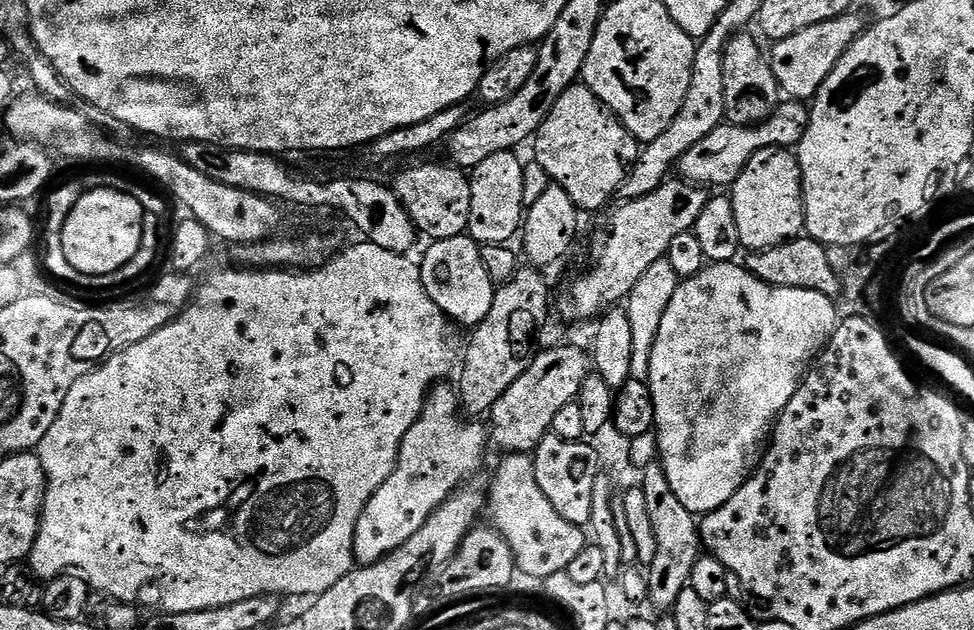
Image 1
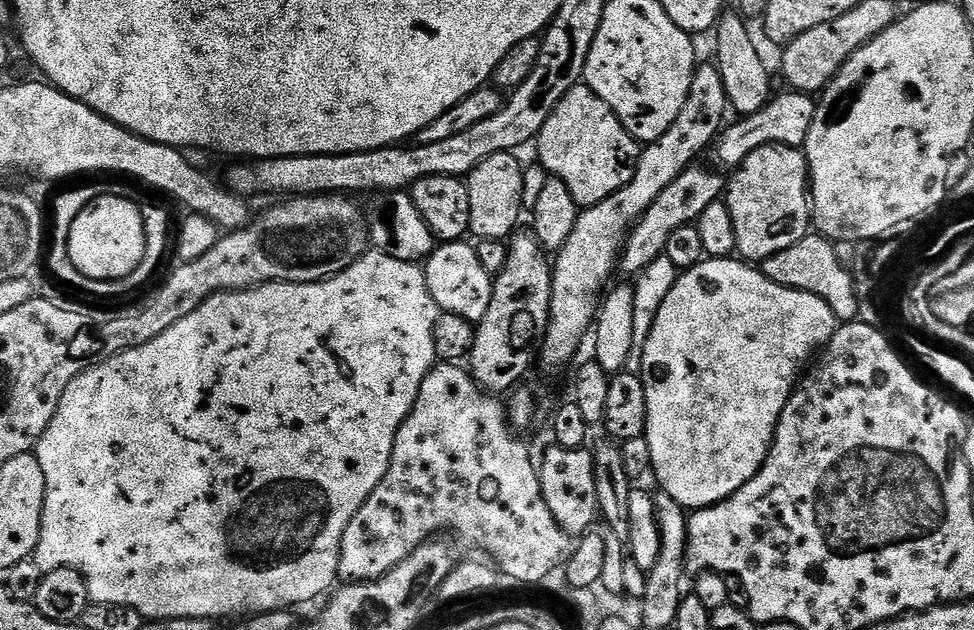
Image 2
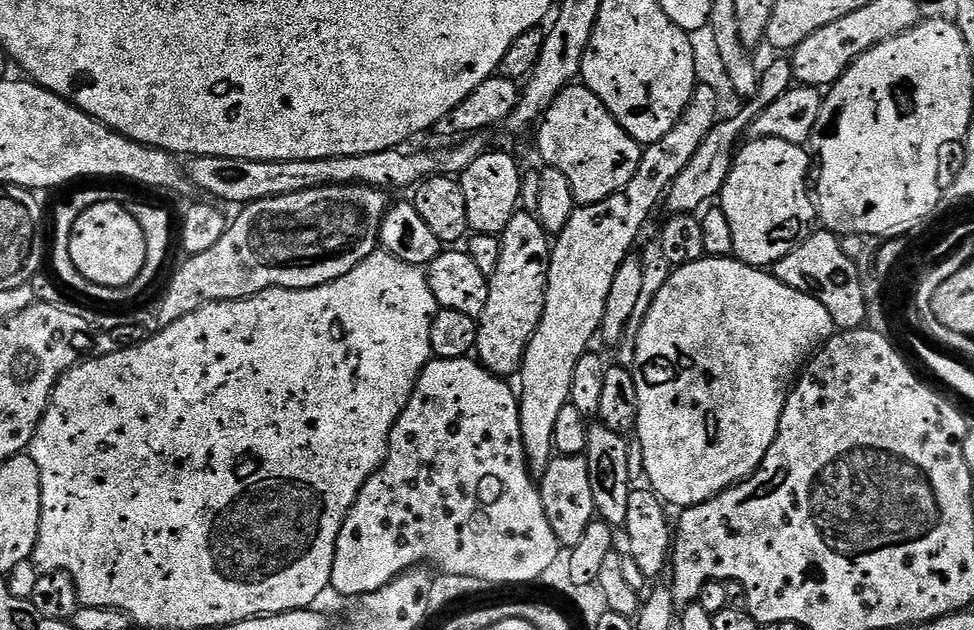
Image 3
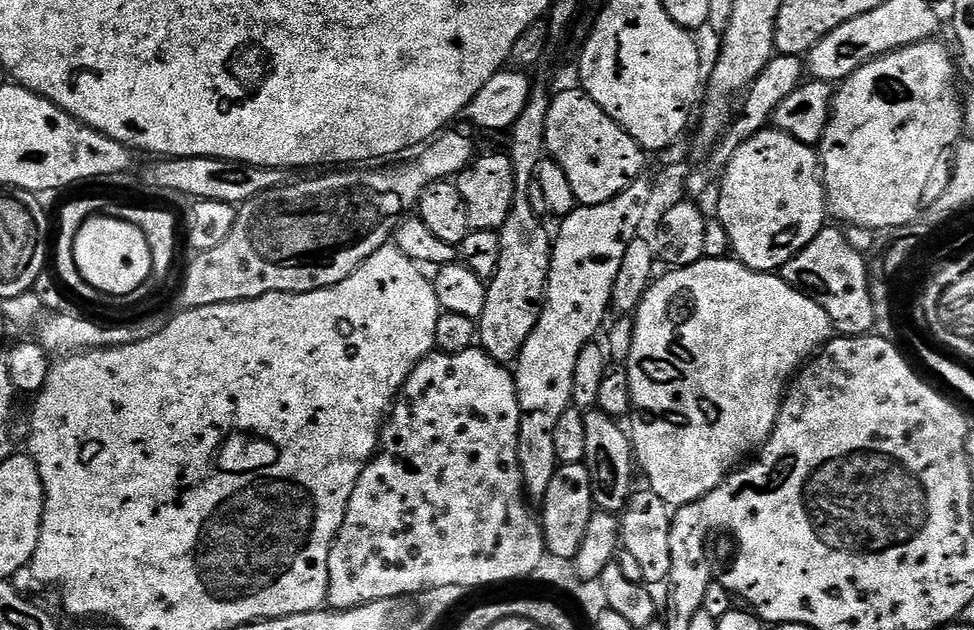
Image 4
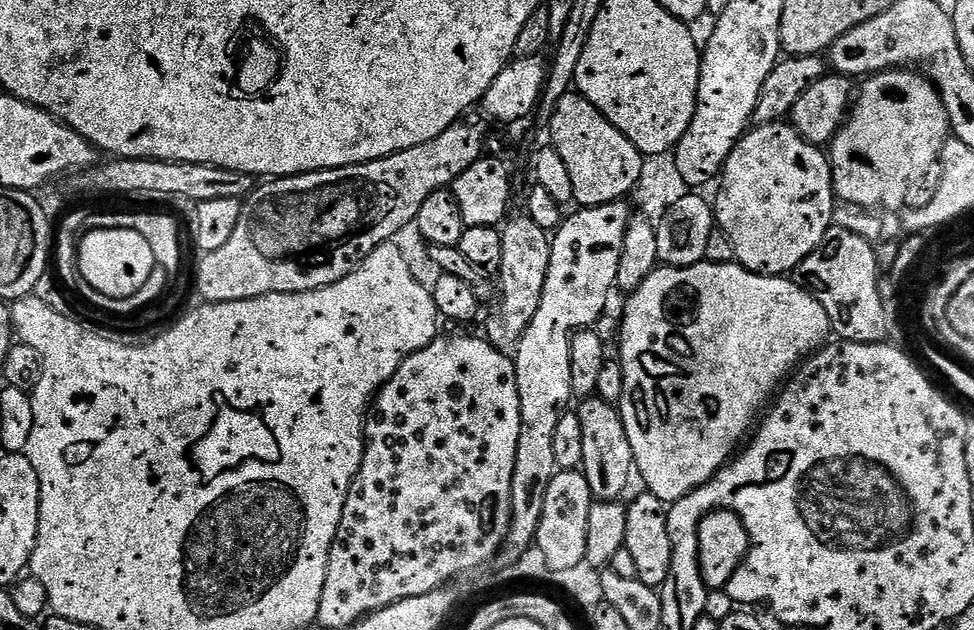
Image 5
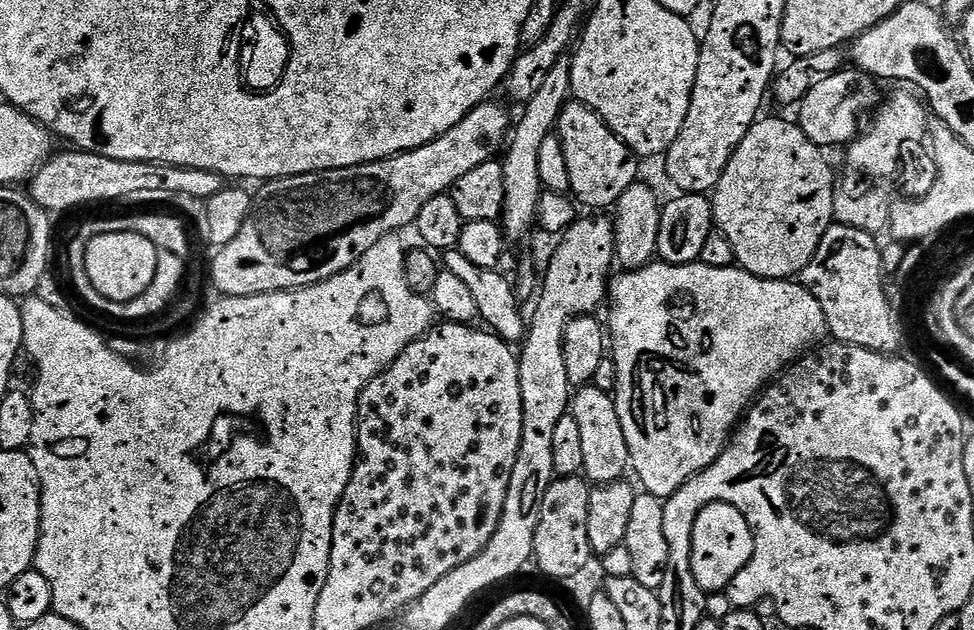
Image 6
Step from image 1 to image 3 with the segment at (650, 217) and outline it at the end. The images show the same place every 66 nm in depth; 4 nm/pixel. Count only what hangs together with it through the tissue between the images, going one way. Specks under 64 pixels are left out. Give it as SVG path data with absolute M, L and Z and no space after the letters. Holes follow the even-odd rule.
M776 59L780 60L774 61L773 64L763 65L758 90L745 103L748 105L738 109L729 120L727 118L717 120L710 130L710 134L706 134L702 146L698 146L698 154L694 154L694 158L690 158L686 170L682 170L682 174L678 174L678 178L674 178L671 188L666 193L666 205L668 204L669 209L667 211L669 213L696 214L709 202L715 201L719 197L722 186L732 169L732 161L745 139L749 126L762 114L762 110L766 110L772 102L782 98L782 94L786 94L788 89L793 87L794 77L791 59Z

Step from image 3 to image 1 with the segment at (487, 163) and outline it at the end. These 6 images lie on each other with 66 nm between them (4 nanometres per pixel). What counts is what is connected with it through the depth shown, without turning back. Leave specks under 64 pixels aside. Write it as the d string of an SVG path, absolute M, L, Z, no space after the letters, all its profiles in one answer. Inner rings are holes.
M503 152L486 158L486 162L478 162L478 166L470 172L470 222L467 235L477 244L508 244L511 236L521 231L526 209L522 202L522 174L525 161L519 160L516 152Z

